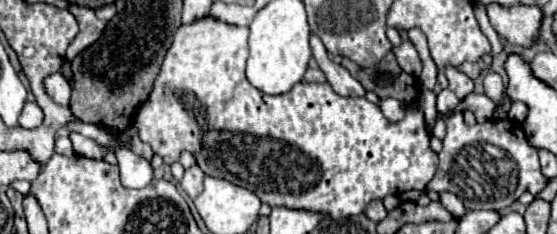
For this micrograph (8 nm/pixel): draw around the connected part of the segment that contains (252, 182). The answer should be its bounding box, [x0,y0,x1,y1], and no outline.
[134,16,438,218]

